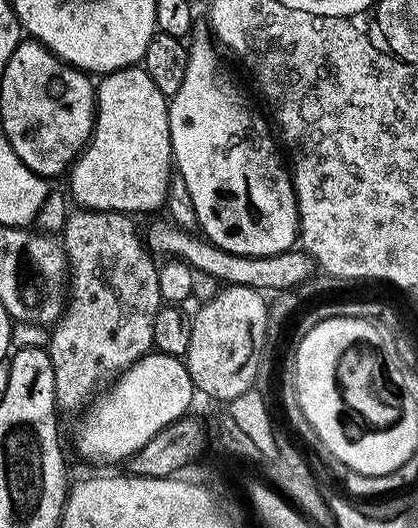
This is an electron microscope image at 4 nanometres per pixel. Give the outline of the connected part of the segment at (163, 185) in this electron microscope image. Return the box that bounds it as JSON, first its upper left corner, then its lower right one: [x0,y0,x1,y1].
[68,65,174,216]

